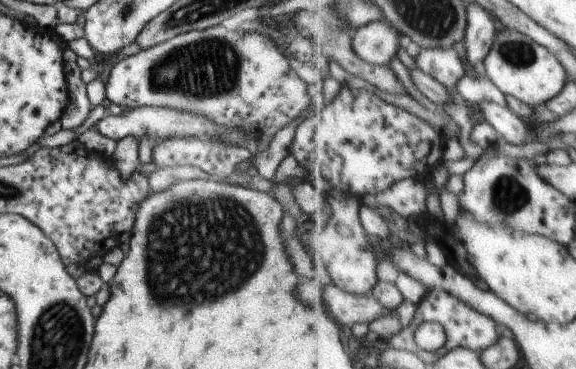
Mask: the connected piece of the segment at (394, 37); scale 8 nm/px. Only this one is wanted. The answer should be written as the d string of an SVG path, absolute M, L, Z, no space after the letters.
M376 20L357 29L352 46L365 63L389 64L407 41L408 37L399 27Z

